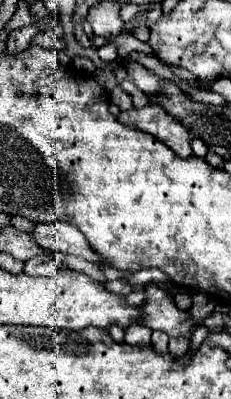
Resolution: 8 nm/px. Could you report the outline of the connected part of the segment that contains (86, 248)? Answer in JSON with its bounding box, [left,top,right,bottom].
[30,223,106,263]

